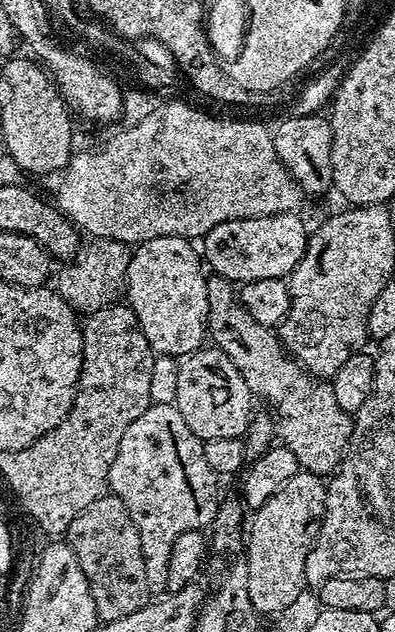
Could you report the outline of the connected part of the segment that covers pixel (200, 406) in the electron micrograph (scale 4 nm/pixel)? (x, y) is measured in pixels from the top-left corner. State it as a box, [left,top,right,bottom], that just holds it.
[173,348,252,442]

